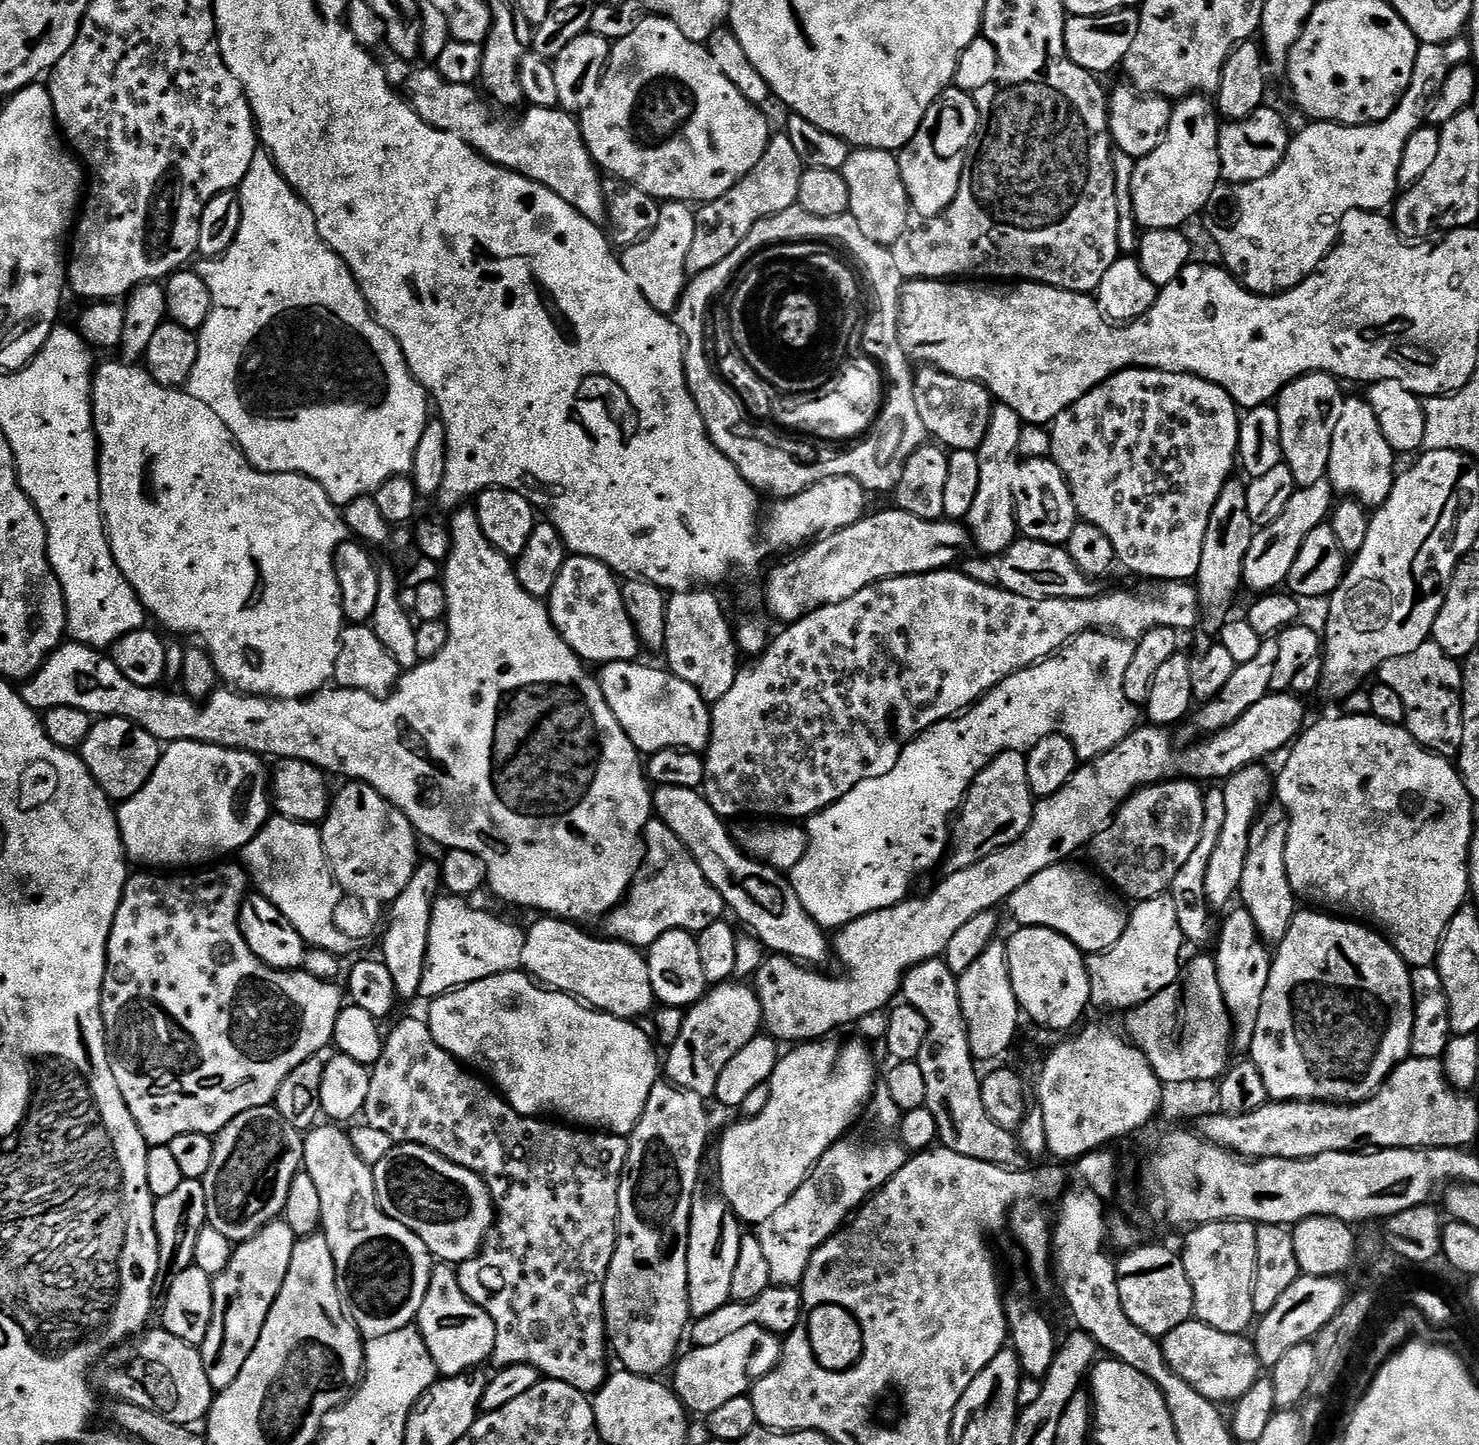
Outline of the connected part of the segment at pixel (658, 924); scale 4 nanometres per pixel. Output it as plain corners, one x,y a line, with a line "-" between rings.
659,818
649,820
643,833
644,843
640,869
636,872
632,885
628,887
627,897
615,910
603,917
603,935
609,940
620,940
624,944
631,944
634,948
646,950
654,942
658,942
658,938
662,938
662,934
666,934
670,930
686,930
695,934
706,930
706,926
714,926
714,922
725,919
726,905
722,894
718,894
718,890
714,890
714,886
710,886
710,882
702,874
698,862
694,862
690,850
686,850
686,846
682,846
678,834
674,834
674,830
670,830
670,826
666,826

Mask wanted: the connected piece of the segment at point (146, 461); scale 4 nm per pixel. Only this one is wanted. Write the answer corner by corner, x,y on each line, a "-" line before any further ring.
132,362
123,363
101,363
95,369
92,381
92,421
100,449
100,511
104,514
108,545
112,548
118,570
122,570
136,591
145,613
151,619
153,616
162,627
169,628
169,633
199,641
208,649
221,681
235,691
278,700
302,700
325,691
336,675
340,635
346,627
338,578
334,574
334,554
346,539
341,509
333,504
326,490
310,478
297,472
262,472
252,467
230,434
226,422
222,422
206,402
198,402
186,390
163,388
143,367

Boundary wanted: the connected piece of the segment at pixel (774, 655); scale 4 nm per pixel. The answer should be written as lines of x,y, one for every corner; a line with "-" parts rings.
941,570
939,572
927,572
925,576
895,576
889,580
879,580
878,583
872,584
866,590
858,590
858,594
854,594
854,598
846,598
846,602
838,602
837,604
828,604
825,608
819,608
814,612
808,613
801,620
787,625
783,629
784,633
780,637
773,639
768,645
768,649
762,655
755,657
751,662
745,663
737,672
734,678
734,686
730,686
730,690
720,700
715,701
711,705
712,714
712,733
708,739
708,747
703,753
704,757
704,782
702,785
702,794
710,802
710,806
719,816
731,818
731,816
740,816
743,812
757,812
760,818
779,818
784,822
804,822
808,817
816,815
816,813
826,810
834,802
838,802
838,798
842,798
846,794
850,794
850,790
854,790
854,786
858,786
858,782
866,782
866,778
882,778
882,774
890,774
890,770
894,770
894,766
898,766
898,758
902,754
902,750
906,745
912,743
925,732
927,728
934,728
938,722
953,719
965,710
972,707
976,701
981,700
987,692
992,688
997,688
1003,680
1010,678
1015,672
1020,672
1023,668
1029,668
1032,664
1038,664
1042,660
1048,659
1050,656
1056,655
1061,648
1068,647
1076,637
1081,636
1084,632
1109,632
1122,637
1124,640
1138,641
1144,637
1145,632
1153,632
1155,628
1172,628
1178,634
1185,634
1192,627
1201,623
1200,618
1200,599
1196,593
1195,587
1188,582
1168,582
1157,592
1144,592
1139,596
1136,592
1114,592
1110,596
1099,594
1088,600
1048,600
1034,601
1031,598
1020,597
1018,594
1010,593
1005,589
996,587
993,584
982,584
975,581
974,578
968,577
963,570

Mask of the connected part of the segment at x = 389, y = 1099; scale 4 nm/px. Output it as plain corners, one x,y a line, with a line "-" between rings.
423,1019
404,1020
392,1033
390,1031
387,1033
382,1054
378,1062
370,1068
369,1093
362,1111
362,1120
363,1123
374,1126
374,1130
383,1130
386,1134
390,1134
393,1145
417,1144
466,1170
476,1172
484,1180
494,1205
494,1227
488,1233
488,1239
484,1241
484,1246
480,1249
480,1255
459,1265
456,1268
456,1277
462,1286
462,1294
466,1294
470,1302
482,1306
482,1310
486,1310
486,1314
490,1314
494,1322
496,1341
491,1363
496,1364
497,1369
519,1364
530,1366
538,1370
541,1377
566,1382
579,1392
585,1394
599,1392
610,1375
610,1367
608,1368
610,1345
604,1330
604,1287
606,1274
610,1270
610,1262
614,1258
616,1249
616,1231
620,1228
618,1194
620,1179
624,1176
624,1167
628,1161
629,1137
614,1136
603,1130
581,1130
576,1126
565,1126
560,1122
549,1122
544,1118
518,1114
487,1079
481,1078
449,1052
442,1050
442,1046
434,1042
434,1034
430,1034
427,1023

